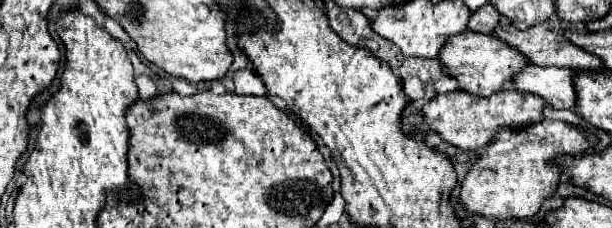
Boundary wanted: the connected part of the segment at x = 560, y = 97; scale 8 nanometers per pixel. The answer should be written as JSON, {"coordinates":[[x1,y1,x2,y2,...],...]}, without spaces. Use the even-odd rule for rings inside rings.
{"coordinates":[[532,64,514,76,512,86,520,92,530,92,544,98,552,108,572,110,576,106,574,80,580,72,582,70,574,68,542,68]]}

